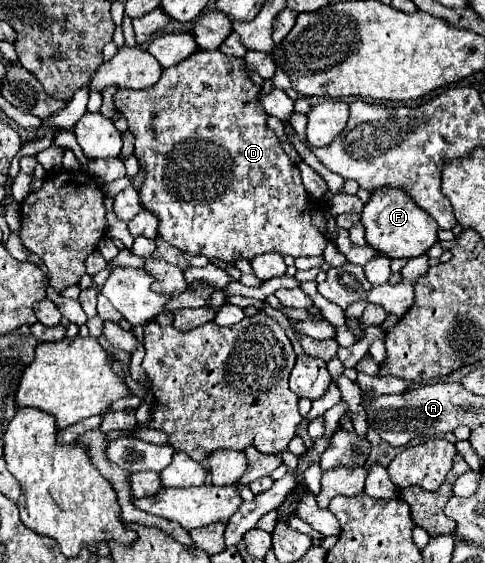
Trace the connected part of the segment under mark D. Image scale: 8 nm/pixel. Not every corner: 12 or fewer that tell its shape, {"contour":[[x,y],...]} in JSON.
{"contour":[[197,50],[115,106],[159,236],[321,256],[243,58]]}

